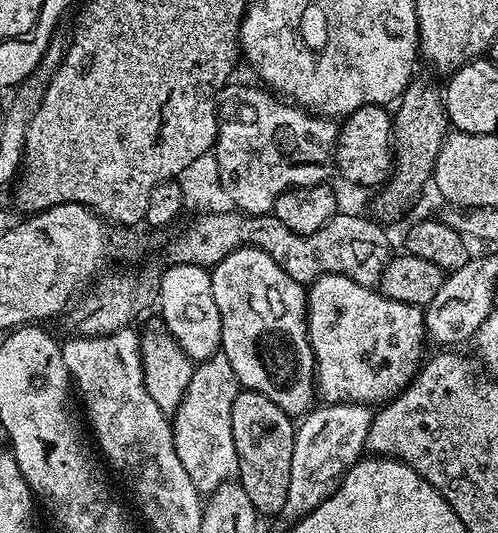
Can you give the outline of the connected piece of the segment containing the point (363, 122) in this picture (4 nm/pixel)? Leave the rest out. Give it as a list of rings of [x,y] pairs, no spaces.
[[[370,104],[361,106],[352,116],[342,121],[339,136],[335,140],[334,167],[351,184],[360,184],[363,188],[374,189],[386,184],[393,167],[393,141],[391,139],[392,113],[384,105]]]

